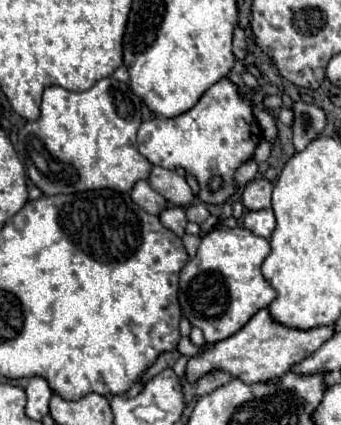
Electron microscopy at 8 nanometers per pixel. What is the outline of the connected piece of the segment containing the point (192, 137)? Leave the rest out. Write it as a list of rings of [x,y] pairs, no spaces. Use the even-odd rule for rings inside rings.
[[[228,77],[214,83],[190,111],[174,119],[156,115],[144,121],[138,129],[140,153],[152,165],[164,169],[182,167],[192,173],[200,185],[198,197],[208,205],[224,205],[232,199],[232,195],[238,191],[236,171],[240,165],[254,157],[260,141],[262,129],[256,125],[252,113],[252,95],[240,93],[238,85],[234,85]],[[214,175],[220,175],[224,179],[224,187],[218,193],[208,191],[208,179]]]

